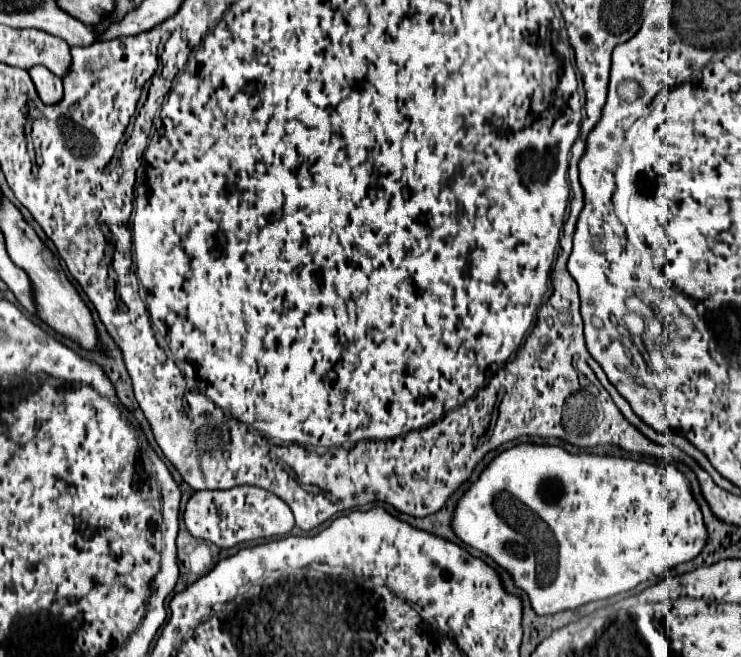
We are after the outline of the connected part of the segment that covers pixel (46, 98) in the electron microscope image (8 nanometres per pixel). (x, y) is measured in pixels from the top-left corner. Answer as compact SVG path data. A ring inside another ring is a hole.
M32 67L28 73L44 105L56 105L62 99L62 81L56 79L56 75L52 75L46 67Z

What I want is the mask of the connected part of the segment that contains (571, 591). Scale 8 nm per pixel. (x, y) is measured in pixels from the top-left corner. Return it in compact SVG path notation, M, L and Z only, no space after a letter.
M520 443L516 447L502 451L484 469L480 479L476 483L472 483L470 489L464 493L464 497L458 501L458 507L456 507L454 519L452 519L452 529L466 545L490 555L500 567L508 569L514 577L516 587L520 587L522 591L528 593L530 603L538 615L576 609L576 607L586 605L590 601L608 599L612 595L626 593L626 591L634 589L638 583L648 581L652 575L662 575L664 571L676 567L678 563L694 559L702 551L704 539L706 539L702 513L690 493L688 479L672 465L654 465L654 463L646 463L646 461L608 457L608 455L586 455L586 453L572 455L556 445L530 445L530 443Z

